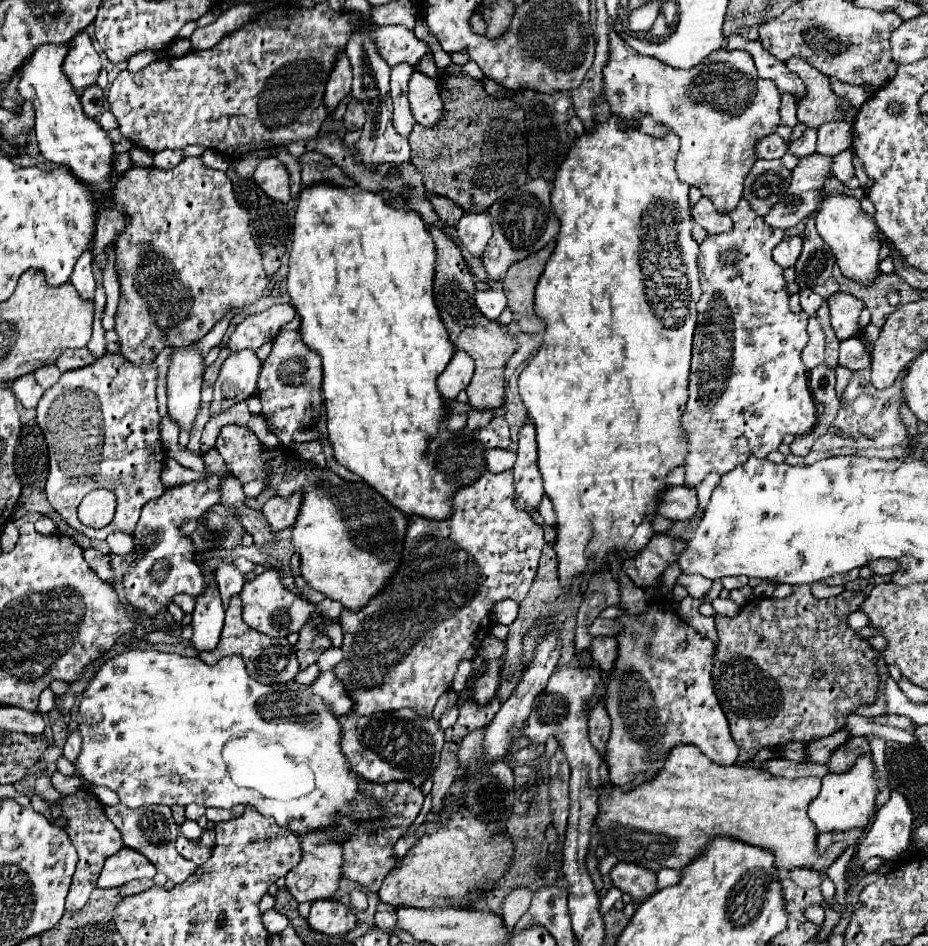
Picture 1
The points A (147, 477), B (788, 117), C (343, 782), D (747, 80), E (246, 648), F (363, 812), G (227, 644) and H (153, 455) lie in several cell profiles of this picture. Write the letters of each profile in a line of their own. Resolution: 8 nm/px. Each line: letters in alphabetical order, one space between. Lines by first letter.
A H
B
C F
D
E G

